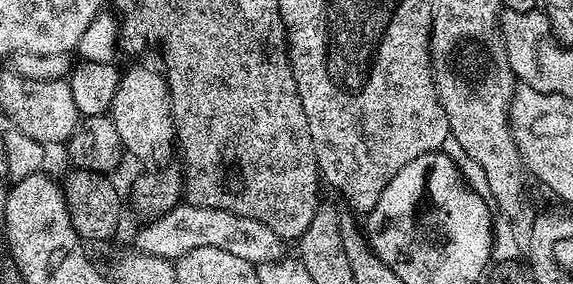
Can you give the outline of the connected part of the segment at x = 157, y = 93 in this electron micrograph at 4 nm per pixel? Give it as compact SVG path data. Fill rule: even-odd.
M133 66L120 75L118 90L114 94L111 117L115 124L115 132L119 132L124 153L134 154L141 162L163 162L170 150L175 146L173 133L173 113L169 103L169 86L165 83L165 75L153 66Z

